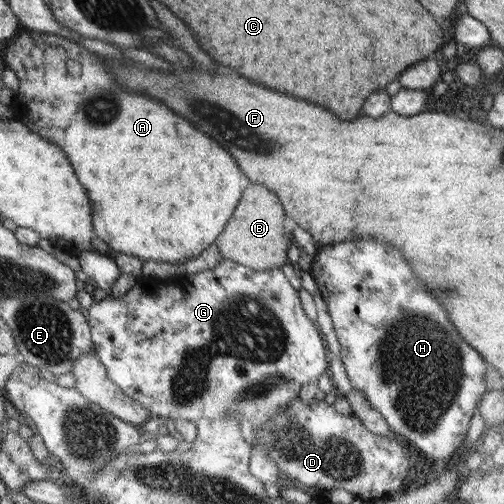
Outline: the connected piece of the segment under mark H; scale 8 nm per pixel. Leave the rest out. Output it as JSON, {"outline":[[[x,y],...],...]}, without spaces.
{"outline":[[[356,240],[356,242],[339,242],[338,244],[318,245],[317,253],[312,259],[311,270],[312,276],[316,279],[319,286],[319,292],[324,297],[324,301],[328,307],[334,331],[338,341],[340,341],[341,360],[344,362],[344,368],[353,390],[360,390],[364,394],[364,398],[368,400],[368,404],[378,410],[386,419],[391,432],[398,434],[400,438],[408,441],[413,449],[422,451],[428,458],[447,461],[451,456],[460,450],[463,441],[467,436],[470,421],[477,410],[478,403],[482,400],[483,394],[487,390],[486,370],[487,363],[482,356],[470,344],[462,342],[460,334],[454,330],[454,326],[448,320],[446,310],[442,310],[440,302],[430,298],[430,292],[424,290],[424,286],[414,278],[408,262],[402,258],[402,254],[398,254],[398,250],[390,248],[388,244],[382,244],[378,240]]]}

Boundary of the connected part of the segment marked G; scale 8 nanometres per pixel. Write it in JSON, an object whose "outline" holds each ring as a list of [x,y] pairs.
{"outline":[[[224,260],[220,266],[215,266],[210,270],[203,270],[196,274],[188,274],[183,276],[183,284],[179,286],[169,286],[167,282],[159,281],[156,278],[149,278],[145,281],[137,282],[129,292],[122,296],[107,296],[101,302],[94,302],[90,308],[82,308],[81,312],[86,317],[88,326],[91,329],[92,343],[94,344],[94,354],[102,362],[106,368],[107,376],[118,389],[126,396],[133,398],[142,408],[149,413],[156,414],[158,417],[166,420],[182,418],[190,422],[197,422],[202,418],[214,420],[219,416],[231,414],[235,412],[241,424],[241,433],[244,439],[250,442],[252,447],[249,459],[249,471],[263,483],[276,483],[279,474],[277,464],[266,454],[264,446],[256,444],[254,435],[257,430],[265,424],[271,416],[275,415],[277,408],[288,406],[299,398],[299,392],[304,384],[316,382],[324,373],[329,373],[330,353],[327,348],[327,342],[322,338],[318,326],[314,326],[314,322],[306,317],[306,312],[302,307],[299,299],[298,291],[290,284],[288,277],[283,273],[282,269],[273,268],[272,270],[252,270],[250,267]]]}

